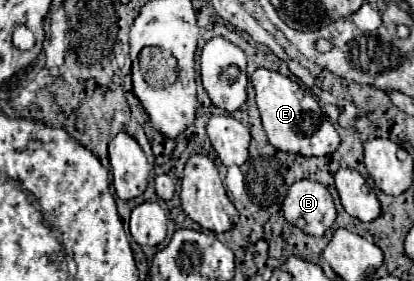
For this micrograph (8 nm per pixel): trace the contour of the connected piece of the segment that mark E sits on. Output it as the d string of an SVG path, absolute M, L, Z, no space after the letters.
M264 67L256 69L250 79L256 91L256 105L260 111L264 131L276 149L298 153L304 157L328 155L338 149L340 137L334 125L328 119L324 119L318 101L306 89L280 75L278 71L268 71Z

